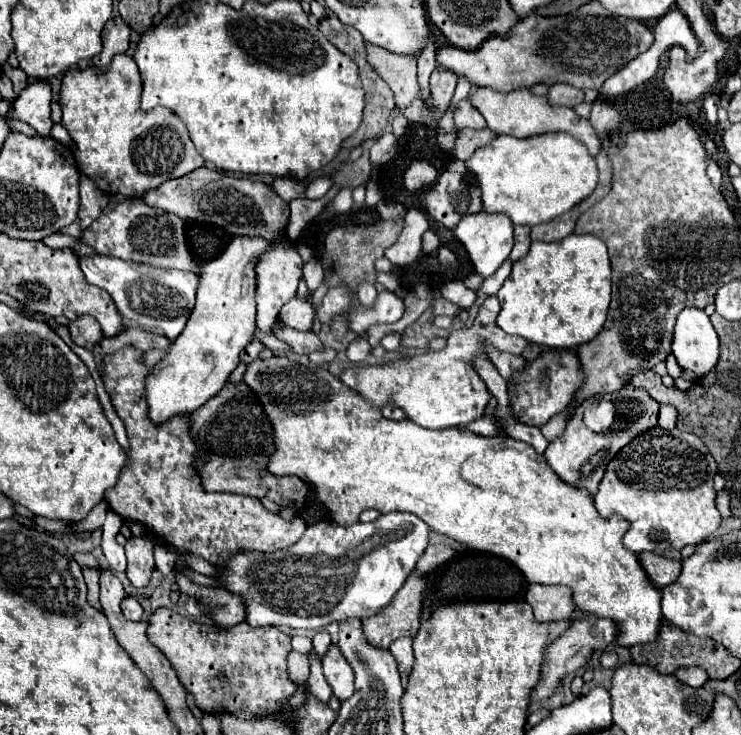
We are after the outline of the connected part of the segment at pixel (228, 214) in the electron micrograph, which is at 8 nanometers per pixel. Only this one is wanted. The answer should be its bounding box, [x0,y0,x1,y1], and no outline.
[143,166,289,242]

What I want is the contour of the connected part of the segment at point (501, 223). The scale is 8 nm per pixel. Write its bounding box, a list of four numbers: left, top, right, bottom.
[455,212,513,278]

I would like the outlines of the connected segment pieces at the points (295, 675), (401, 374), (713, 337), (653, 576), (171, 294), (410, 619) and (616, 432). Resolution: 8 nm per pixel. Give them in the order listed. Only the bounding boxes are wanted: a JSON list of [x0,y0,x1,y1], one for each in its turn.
[[289,650,309,686],[339,296,527,428],[673,308,719,376],[639,552,681,588],[79,254,199,340],[363,570,427,648],[545,384,659,494]]

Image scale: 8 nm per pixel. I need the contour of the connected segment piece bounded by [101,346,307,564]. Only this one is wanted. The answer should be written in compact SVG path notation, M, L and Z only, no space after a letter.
M125 346L113 356L105 356L101 372L113 408L127 428L131 446L127 450L127 468L119 474L119 484L105 492L111 508L123 520L143 524L175 550L203 556L211 564L225 562L239 548L275 552L295 544L307 528L303 518L285 520L281 514L265 510L257 498L209 494L201 488L201 478L191 466L195 442L189 434L189 416L175 416L163 426L155 426L147 416L145 376L149 368L143 366L141 356L141 350Z

